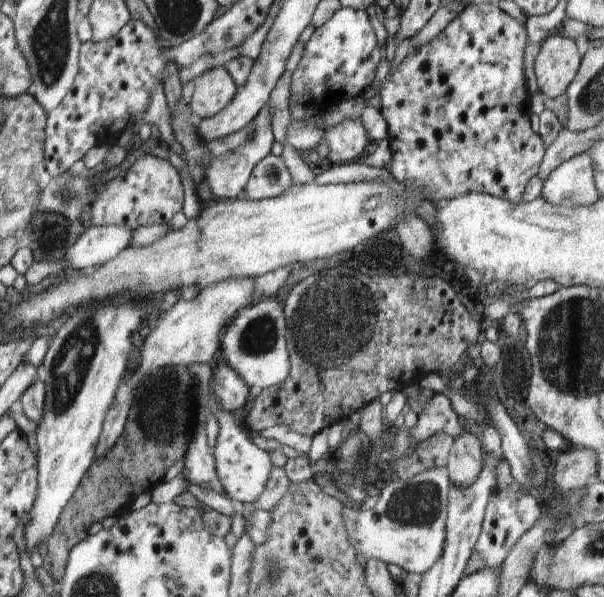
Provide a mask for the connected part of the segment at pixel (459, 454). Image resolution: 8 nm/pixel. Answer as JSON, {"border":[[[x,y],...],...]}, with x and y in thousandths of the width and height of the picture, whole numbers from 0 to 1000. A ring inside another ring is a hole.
{"border":[[[768,715],[750,734],[740,765],[738,782],[747,811],[760,817],[783,811],[801,782],[803,764],[791,730]]]}

